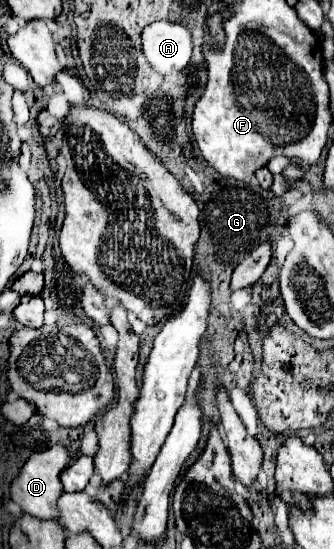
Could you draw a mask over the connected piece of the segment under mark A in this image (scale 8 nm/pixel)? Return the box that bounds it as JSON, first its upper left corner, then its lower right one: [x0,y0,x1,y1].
[142,22,192,76]

